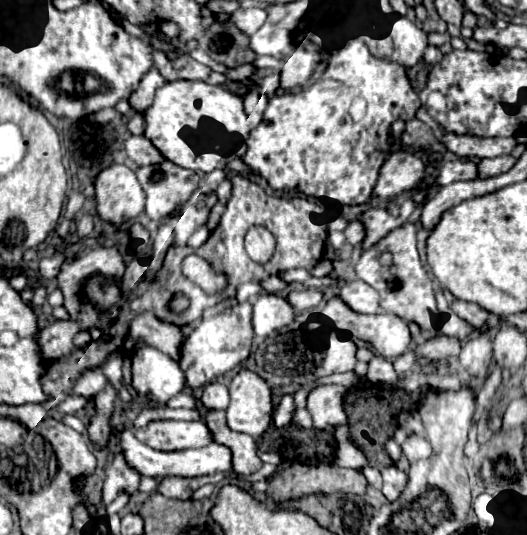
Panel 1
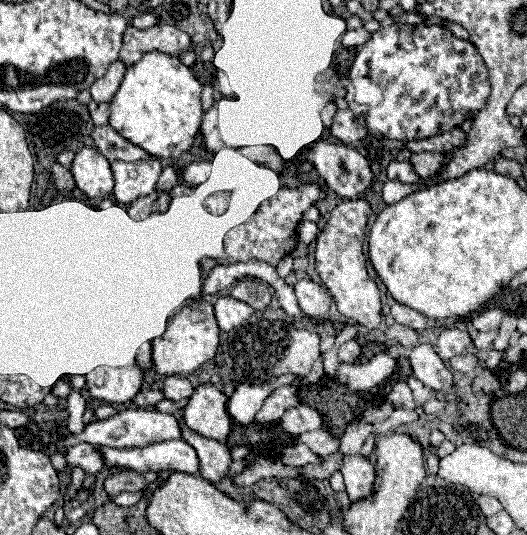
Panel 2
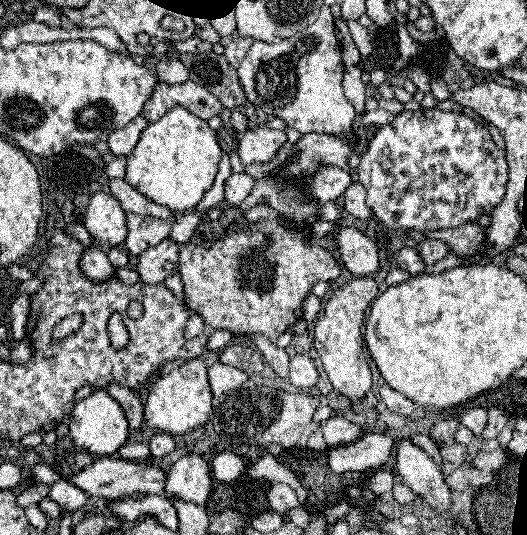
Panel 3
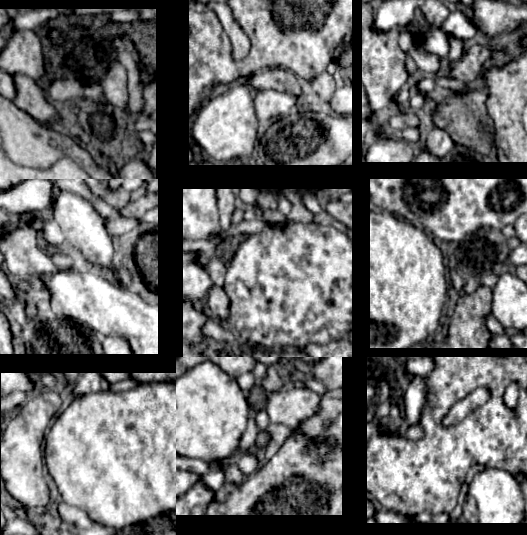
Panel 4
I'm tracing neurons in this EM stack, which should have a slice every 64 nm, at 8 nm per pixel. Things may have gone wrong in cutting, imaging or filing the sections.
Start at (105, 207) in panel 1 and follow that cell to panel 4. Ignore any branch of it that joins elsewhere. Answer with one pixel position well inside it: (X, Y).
(513, 305)

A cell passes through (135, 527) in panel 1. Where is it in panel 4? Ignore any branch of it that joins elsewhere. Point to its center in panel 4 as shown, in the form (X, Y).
(440, 144)

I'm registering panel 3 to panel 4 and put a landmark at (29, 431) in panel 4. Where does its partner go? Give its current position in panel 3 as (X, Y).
(348, 314)

